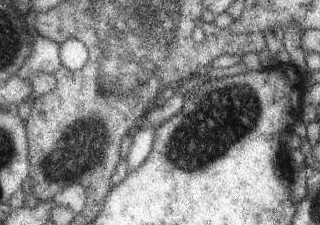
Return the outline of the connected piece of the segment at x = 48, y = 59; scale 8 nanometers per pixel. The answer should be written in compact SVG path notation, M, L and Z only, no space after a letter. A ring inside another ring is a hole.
M38 34L31 44L32 52L20 66L17 74L28 79L35 72L52 73L59 66L59 44Z

